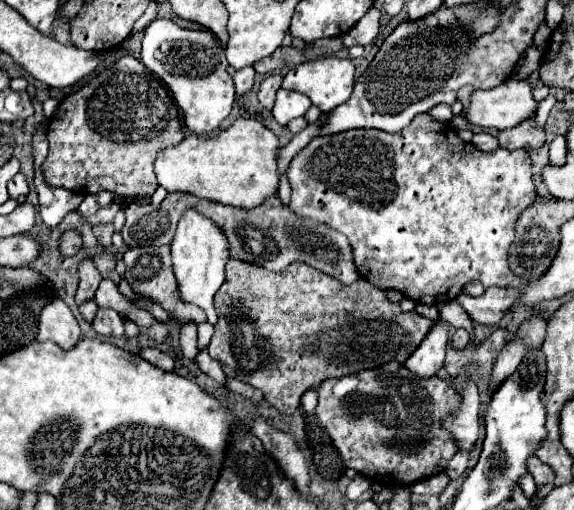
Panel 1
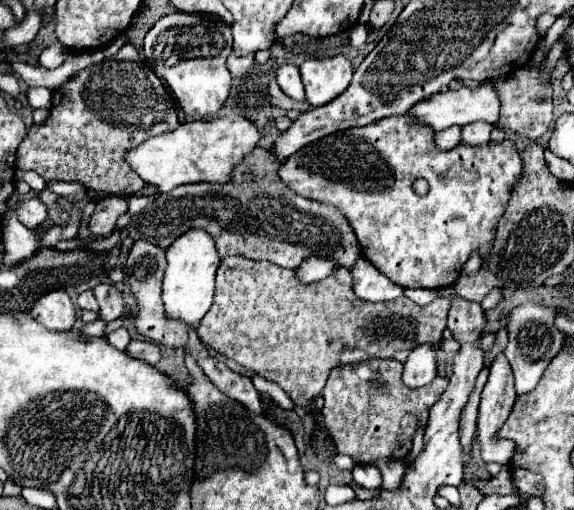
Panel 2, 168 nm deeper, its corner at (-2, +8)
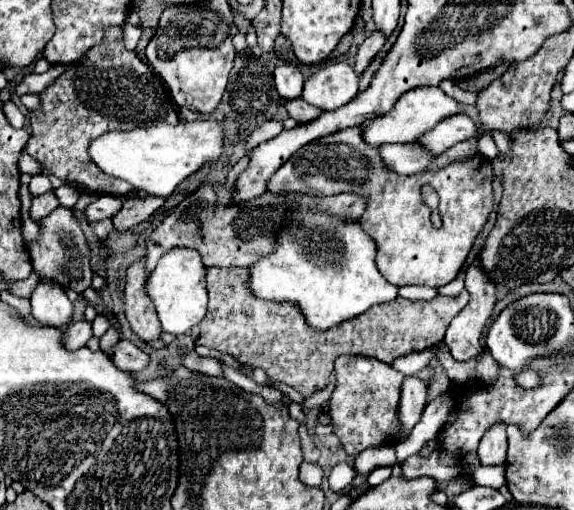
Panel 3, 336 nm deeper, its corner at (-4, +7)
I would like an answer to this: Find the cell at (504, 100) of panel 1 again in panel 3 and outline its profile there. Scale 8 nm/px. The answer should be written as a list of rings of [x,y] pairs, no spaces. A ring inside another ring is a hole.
[[[434,86],[432,88],[414,88],[414,90],[406,92],[388,114],[378,116],[374,120],[366,120],[362,124],[364,140],[374,146],[388,144],[388,142],[414,142],[416,138],[420,138],[420,134],[426,134],[428,130],[432,130],[432,126],[436,126],[436,122],[442,122],[444,118],[448,118],[452,114],[462,114],[462,102],[446,96],[440,88],[434,88]]]

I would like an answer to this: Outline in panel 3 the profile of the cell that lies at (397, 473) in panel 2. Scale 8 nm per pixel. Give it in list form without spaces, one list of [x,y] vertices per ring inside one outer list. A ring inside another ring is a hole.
[[[386,444],[382,448],[368,448],[354,458],[354,470],[358,474],[370,474],[380,466],[394,466],[394,464],[396,464],[396,454],[392,444]]]

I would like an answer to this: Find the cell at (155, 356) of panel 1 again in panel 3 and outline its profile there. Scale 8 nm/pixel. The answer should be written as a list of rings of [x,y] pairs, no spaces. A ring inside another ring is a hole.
[[[120,340],[108,352],[108,356],[112,358],[112,362],[120,370],[126,370],[126,372],[132,372],[132,374],[144,370],[148,366],[148,362],[150,362],[150,356],[144,350],[140,350],[138,346],[134,346],[130,340]]]

